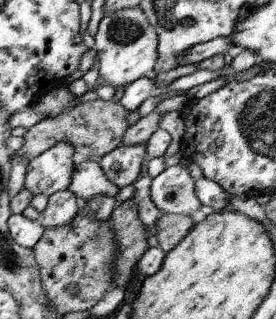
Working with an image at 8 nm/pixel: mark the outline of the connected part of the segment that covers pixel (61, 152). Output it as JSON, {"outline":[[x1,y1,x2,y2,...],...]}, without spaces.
{"outline":[[72,143,53,144,47,151,29,160,24,188,33,194,46,196,67,190,76,165]]}

